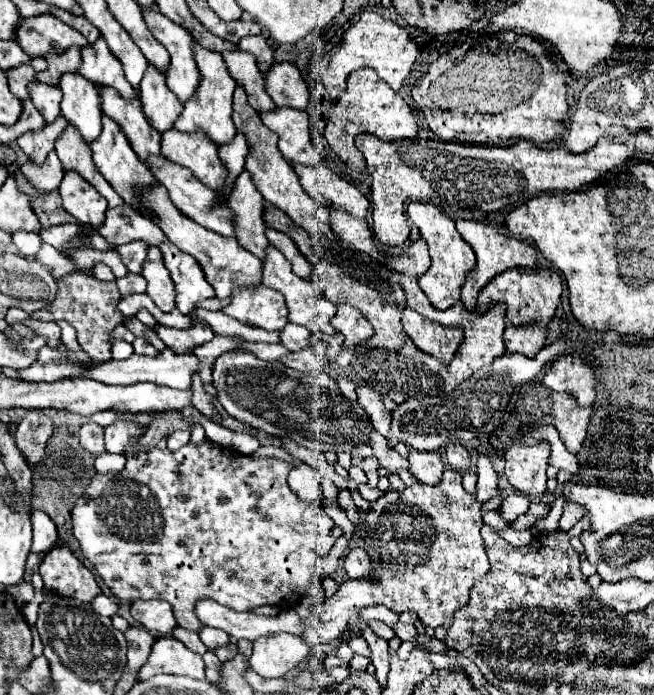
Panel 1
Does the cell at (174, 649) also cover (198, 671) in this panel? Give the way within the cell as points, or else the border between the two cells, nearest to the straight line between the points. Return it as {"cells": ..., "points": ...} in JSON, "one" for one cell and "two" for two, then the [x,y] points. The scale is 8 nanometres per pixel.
{"cells":"one","points":[[186,661]]}

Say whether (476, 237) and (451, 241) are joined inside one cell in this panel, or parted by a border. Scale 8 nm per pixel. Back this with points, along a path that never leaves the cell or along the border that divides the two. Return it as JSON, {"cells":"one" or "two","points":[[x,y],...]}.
{"cells":"two","points":[[455,222],[457,231],[473,247],[476,255],[476,265],[467,273],[465,282],[461,287],[460,302]]}

